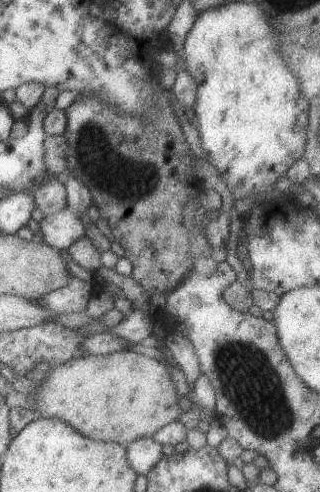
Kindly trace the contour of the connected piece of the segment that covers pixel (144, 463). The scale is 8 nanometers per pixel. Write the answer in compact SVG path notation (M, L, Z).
M152 437L138 438L126 446L126 460L138 476L146 475L162 456L164 445L154 442Z

